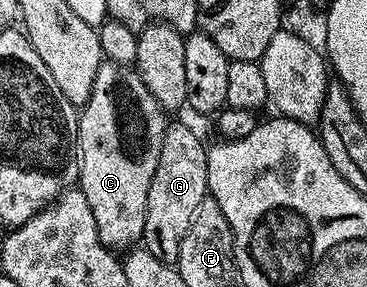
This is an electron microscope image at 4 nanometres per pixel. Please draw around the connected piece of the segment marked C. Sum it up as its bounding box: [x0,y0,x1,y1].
[77,60,169,251]

